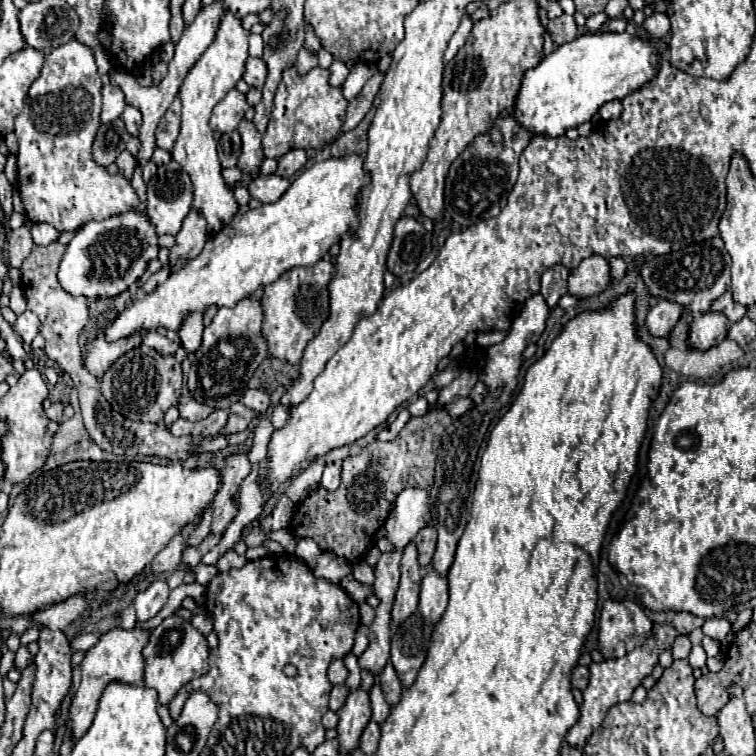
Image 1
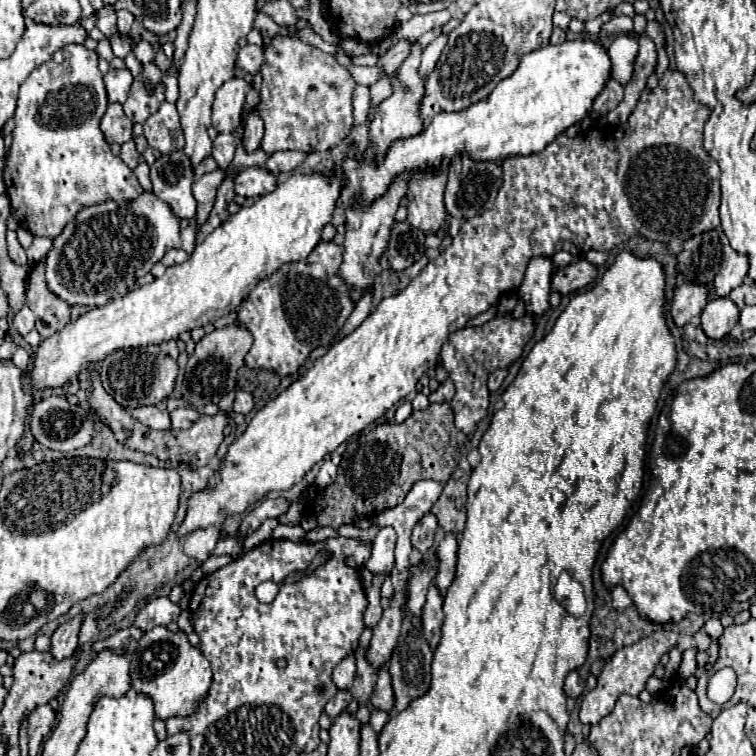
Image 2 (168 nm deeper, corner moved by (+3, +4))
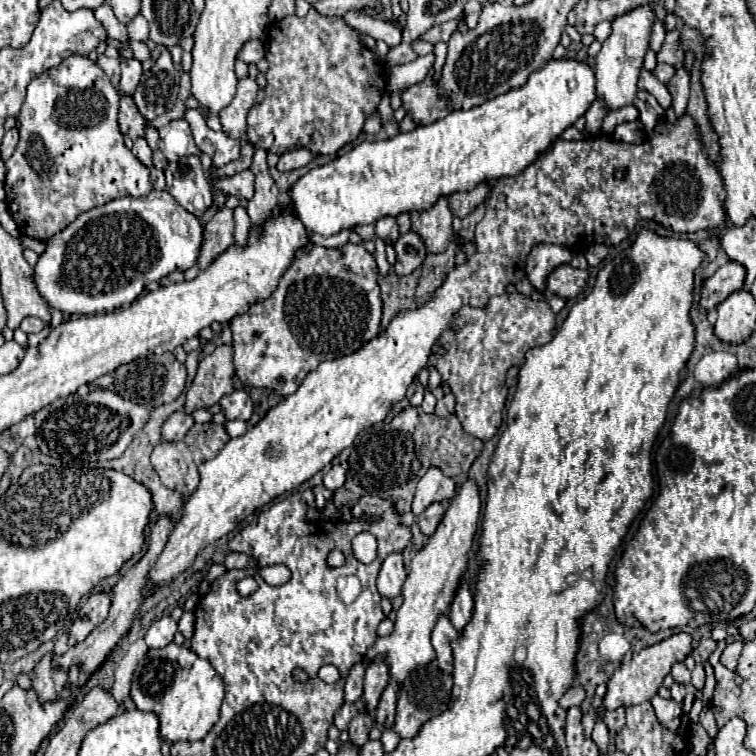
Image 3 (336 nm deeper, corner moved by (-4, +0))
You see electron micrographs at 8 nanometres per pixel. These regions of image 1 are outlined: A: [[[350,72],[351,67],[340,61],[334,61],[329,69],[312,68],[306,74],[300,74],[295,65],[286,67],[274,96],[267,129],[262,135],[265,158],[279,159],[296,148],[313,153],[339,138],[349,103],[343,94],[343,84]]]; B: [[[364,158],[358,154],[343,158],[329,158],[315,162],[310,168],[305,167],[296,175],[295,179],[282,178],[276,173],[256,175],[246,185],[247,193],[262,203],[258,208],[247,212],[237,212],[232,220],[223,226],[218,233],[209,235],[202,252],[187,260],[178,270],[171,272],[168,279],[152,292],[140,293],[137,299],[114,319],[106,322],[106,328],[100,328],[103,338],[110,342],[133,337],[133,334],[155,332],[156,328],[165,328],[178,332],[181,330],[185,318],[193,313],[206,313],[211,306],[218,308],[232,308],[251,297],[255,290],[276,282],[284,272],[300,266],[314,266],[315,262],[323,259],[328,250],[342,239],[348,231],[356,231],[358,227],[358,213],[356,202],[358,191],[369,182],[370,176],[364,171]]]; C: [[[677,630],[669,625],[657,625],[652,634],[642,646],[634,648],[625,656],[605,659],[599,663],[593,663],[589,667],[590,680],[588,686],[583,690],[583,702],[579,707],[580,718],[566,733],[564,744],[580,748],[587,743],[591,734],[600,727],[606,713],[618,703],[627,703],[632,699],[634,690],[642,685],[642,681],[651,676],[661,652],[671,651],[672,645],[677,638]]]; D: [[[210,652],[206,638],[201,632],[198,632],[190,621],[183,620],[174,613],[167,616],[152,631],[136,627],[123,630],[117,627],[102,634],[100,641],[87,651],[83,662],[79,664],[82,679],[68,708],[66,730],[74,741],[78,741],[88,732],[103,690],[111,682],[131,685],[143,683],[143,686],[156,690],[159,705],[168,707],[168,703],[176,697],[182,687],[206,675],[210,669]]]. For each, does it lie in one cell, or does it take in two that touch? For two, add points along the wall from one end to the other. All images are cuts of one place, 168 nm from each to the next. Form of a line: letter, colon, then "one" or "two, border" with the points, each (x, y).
A: two, border (329, 69), (329, 82), (332, 85), (342, 86)
B: two, border (291, 180), (287, 188), (275, 201), (262, 204)
C: one
D: two, border (150, 631), (147, 641), (141, 649), (143, 682)

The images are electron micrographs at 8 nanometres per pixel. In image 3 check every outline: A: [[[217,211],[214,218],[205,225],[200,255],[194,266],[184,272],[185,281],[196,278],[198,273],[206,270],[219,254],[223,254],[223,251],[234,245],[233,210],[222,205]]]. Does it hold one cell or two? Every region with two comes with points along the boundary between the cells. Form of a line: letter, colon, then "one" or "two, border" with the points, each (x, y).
A: one

